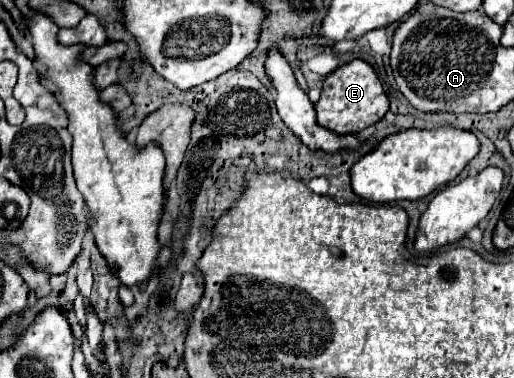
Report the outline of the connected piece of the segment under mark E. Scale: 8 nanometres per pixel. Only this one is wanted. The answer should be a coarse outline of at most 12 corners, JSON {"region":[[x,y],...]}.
{"region":[[352,60],[332,72],[314,104],[318,124],[358,134],[384,118],[374,68]]}

